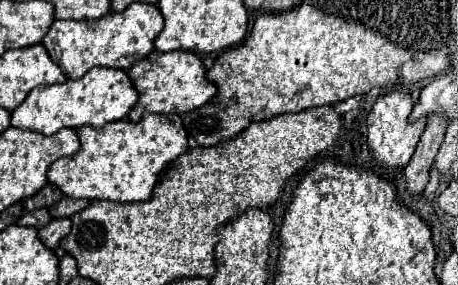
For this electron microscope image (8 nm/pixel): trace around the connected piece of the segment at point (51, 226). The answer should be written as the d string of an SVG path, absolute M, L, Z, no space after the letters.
M52 219L46 227L42 227L38 231L38 235L40 235L40 239L44 241L46 247L56 249L60 245L60 239L64 235L68 235L70 229L72 229L72 221L70 219Z

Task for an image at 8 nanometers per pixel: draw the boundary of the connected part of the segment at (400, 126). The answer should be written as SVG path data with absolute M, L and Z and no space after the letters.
M392 91L392 93L380 97L368 115L368 147L370 147L374 161L384 169L394 169L394 171L404 169L416 151L418 139L426 127L426 119L408 123L412 107L414 107L414 103L412 103L410 93Z

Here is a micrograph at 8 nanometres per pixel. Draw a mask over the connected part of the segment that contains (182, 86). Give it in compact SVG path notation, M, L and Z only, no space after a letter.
M152 51L152 55L148 55L146 59L134 63L128 75L132 77L140 93L136 107L128 115L128 119L132 119L134 123L140 121L144 113L158 113L158 115L178 113L180 115L180 113L194 111L196 107L202 107L208 101L212 101L212 97L216 95L216 85L208 81L202 59L192 51L172 51L172 53Z

